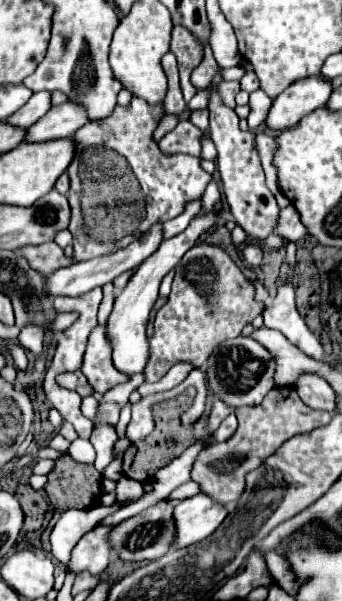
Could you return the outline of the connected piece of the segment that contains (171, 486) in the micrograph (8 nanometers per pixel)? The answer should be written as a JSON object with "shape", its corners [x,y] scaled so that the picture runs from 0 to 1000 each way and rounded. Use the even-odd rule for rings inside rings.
{"shape":[[[576,735],[553,742],[529,759],[518,759],[488,775],[471,779],[447,795],[453,812],[436,822],[421,822],[395,837],[377,840],[325,859],[307,862],[289,874],[339,874],[354,867],[401,857],[424,847],[453,842],[462,834],[497,824],[497,820],[541,802],[556,799],[561,772],[576,755],[594,749],[594,739]]]}

